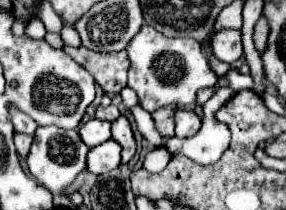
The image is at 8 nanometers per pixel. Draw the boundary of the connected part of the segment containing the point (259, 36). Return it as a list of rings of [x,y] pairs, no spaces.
[[[261,16],[259,22],[255,24],[255,32],[253,32],[253,42],[258,52],[265,50],[267,36],[269,36],[269,22],[267,22],[265,16]]]

